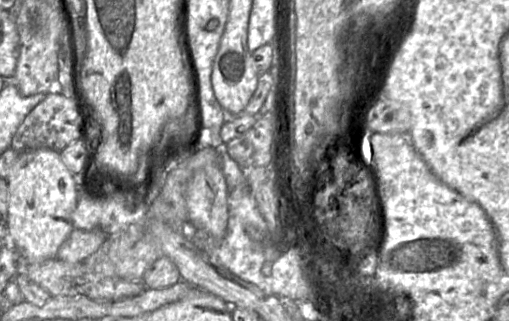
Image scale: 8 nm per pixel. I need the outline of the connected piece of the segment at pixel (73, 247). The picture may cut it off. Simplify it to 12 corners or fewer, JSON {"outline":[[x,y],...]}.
{"outline":[[74,229],[57,259],[82,262],[96,252],[107,235]]}

